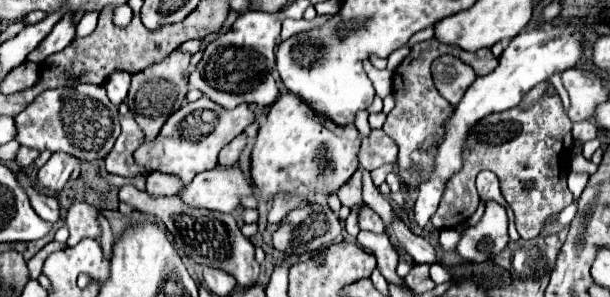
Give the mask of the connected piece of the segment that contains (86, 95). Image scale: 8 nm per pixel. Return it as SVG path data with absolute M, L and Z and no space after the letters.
M94 84L44 90L24 112L16 116L16 124L16 140L22 146L36 148L40 152L50 150L52 154L66 152L84 162L104 160L120 134L118 108L108 100L104 86Z

